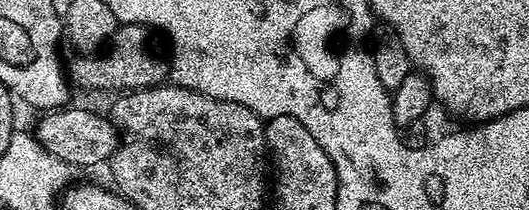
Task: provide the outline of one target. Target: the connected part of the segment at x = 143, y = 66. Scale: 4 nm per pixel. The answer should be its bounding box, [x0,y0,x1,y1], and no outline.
[66,25,166,91]

